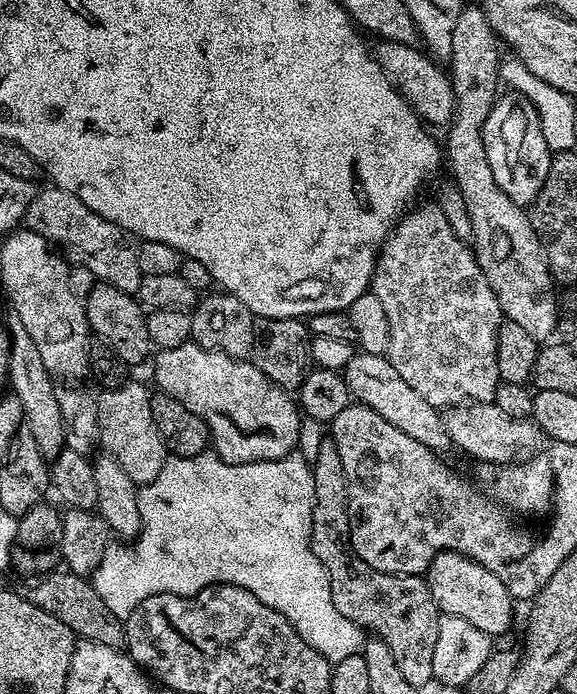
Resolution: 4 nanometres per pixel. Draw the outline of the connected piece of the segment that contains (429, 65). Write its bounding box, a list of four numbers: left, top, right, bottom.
[374,40,456,126]

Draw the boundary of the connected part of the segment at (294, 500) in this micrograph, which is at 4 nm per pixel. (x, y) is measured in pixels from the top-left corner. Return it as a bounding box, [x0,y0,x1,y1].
[90,450,366,665]

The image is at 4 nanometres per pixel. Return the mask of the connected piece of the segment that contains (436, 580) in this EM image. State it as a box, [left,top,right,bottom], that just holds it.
[426,552,514,638]

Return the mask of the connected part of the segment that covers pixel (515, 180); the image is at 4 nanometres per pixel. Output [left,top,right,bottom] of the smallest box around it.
[484,90,554,206]

